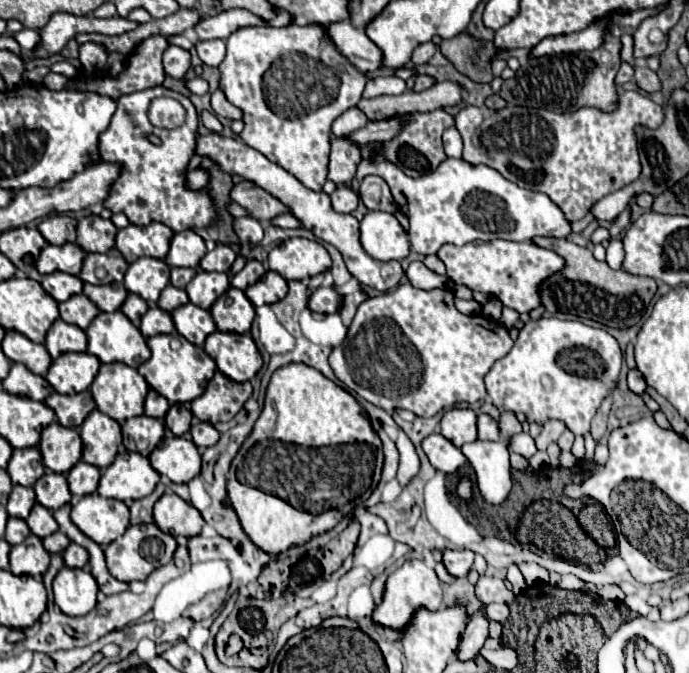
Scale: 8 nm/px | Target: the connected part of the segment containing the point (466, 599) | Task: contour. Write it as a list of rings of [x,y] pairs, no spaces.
[[[457,578],[453,584],[442,583],[442,592],[446,606],[458,603],[466,608],[469,615],[472,615],[483,604],[476,598],[474,585],[467,578]]]

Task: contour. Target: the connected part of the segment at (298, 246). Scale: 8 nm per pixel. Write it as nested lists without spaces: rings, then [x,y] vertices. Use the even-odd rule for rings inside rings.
[[[293,237],[273,247],[269,253],[269,269],[285,279],[309,279],[331,267],[327,249],[309,239]]]

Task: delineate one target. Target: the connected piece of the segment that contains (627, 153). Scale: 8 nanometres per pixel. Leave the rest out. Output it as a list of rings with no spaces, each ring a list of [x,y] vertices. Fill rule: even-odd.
[[[621,91],[619,109],[613,113],[603,113],[593,107],[563,115],[545,109],[529,111],[527,107],[505,107],[499,111],[491,111],[487,107],[465,107],[457,113],[455,127],[463,137],[465,161],[469,161],[471,165],[487,165],[491,169],[497,169],[505,179],[525,189],[545,193],[563,209],[569,221],[579,221],[601,197],[633,183],[641,175],[635,127],[645,125],[649,129],[657,129],[663,121],[665,113],[661,105],[651,101],[647,95],[641,95],[639,91]]]

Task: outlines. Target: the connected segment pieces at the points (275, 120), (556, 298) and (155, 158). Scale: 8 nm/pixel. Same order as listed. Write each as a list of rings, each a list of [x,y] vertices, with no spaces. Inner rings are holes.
[[[287,25],[287,27],[245,27],[237,29],[227,39],[227,57],[219,65],[221,71],[221,89],[225,97],[243,109],[245,129],[239,133],[241,141],[249,147],[263,153],[269,161],[281,165],[285,171],[295,175],[305,187],[321,191],[327,181],[327,163],[329,163],[329,141],[331,141],[331,123],[347,109],[355,107],[361,99],[367,75],[355,65],[349,65],[329,35],[319,25]]]
[[[535,237],[533,243],[539,247],[551,249],[559,253],[565,259],[565,269],[561,273],[555,273],[541,285],[541,301],[547,309],[547,313],[571,313],[583,319],[593,319],[601,325],[613,327],[613,329],[627,329],[637,325],[643,315],[647,313],[647,307],[651,305],[657,283],[651,277],[637,277],[629,275],[623,269],[615,271],[605,261],[597,261],[587,247],[579,247],[567,239],[551,239],[551,237]]]
[[[157,85],[147,91],[131,93],[119,99],[117,111],[109,123],[109,127],[99,137],[99,153],[101,161],[117,161],[121,165],[121,177],[117,177],[117,185],[113,185],[113,193],[103,201],[103,207],[111,213],[125,213],[133,225],[149,225],[151,221],[163,223],[173,233],[195,229],[195,227],[209,227],[219,221],[219,213],[207,189],[193,191],[187,187],[187,165],[195,153],[195,139],[197,139],[197,125],[199,113],[189,97],[171,91],[163,85]],[[153,97],[173,97],[181,101],[187,111],[187,121],[183,127],[177,129],[157,129],[147,119],[147,103]],[[157,133],[161,137],[161,145],[153,145],[147,137]]]

